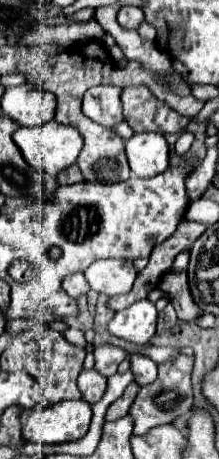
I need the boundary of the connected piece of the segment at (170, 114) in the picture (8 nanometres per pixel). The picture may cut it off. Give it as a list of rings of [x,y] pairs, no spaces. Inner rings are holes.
[[[125,87],[121,93],[123,119],[135,133],[155,131],[155,133],[181,133],[191,117],[179,115],[169,109],[167,103],[159,101],[147,87]]]

